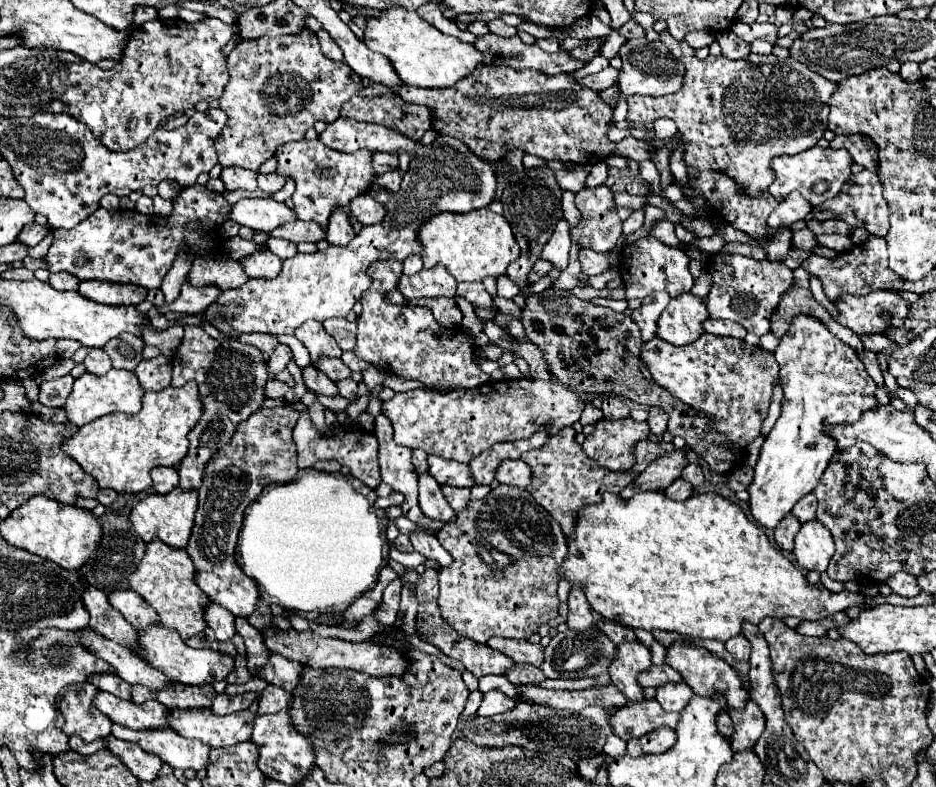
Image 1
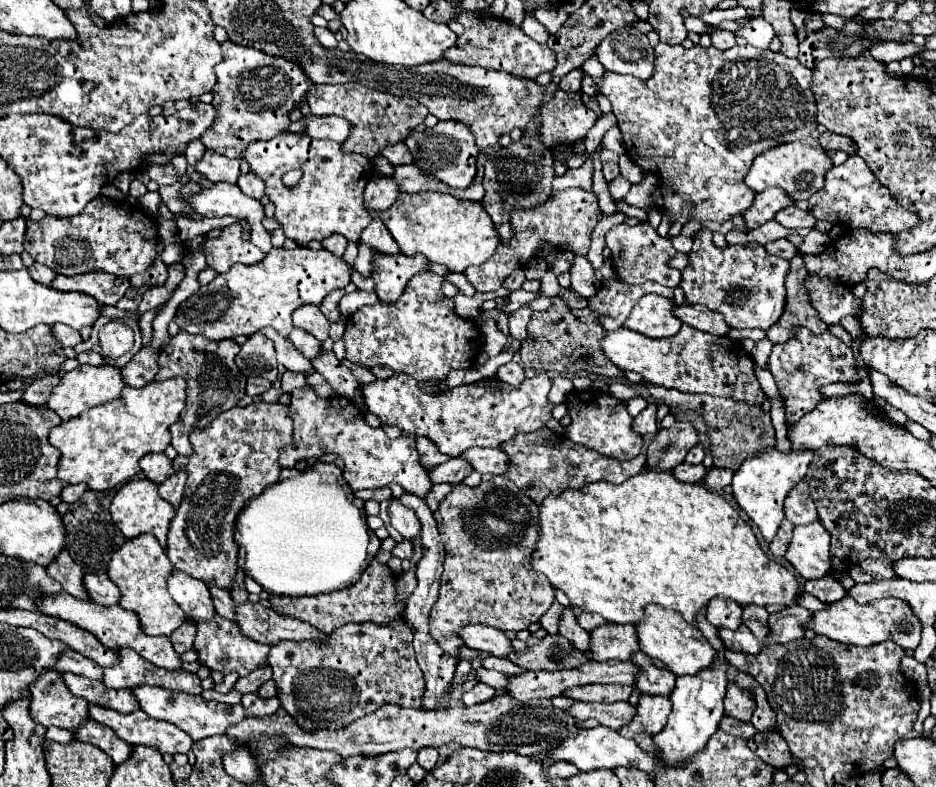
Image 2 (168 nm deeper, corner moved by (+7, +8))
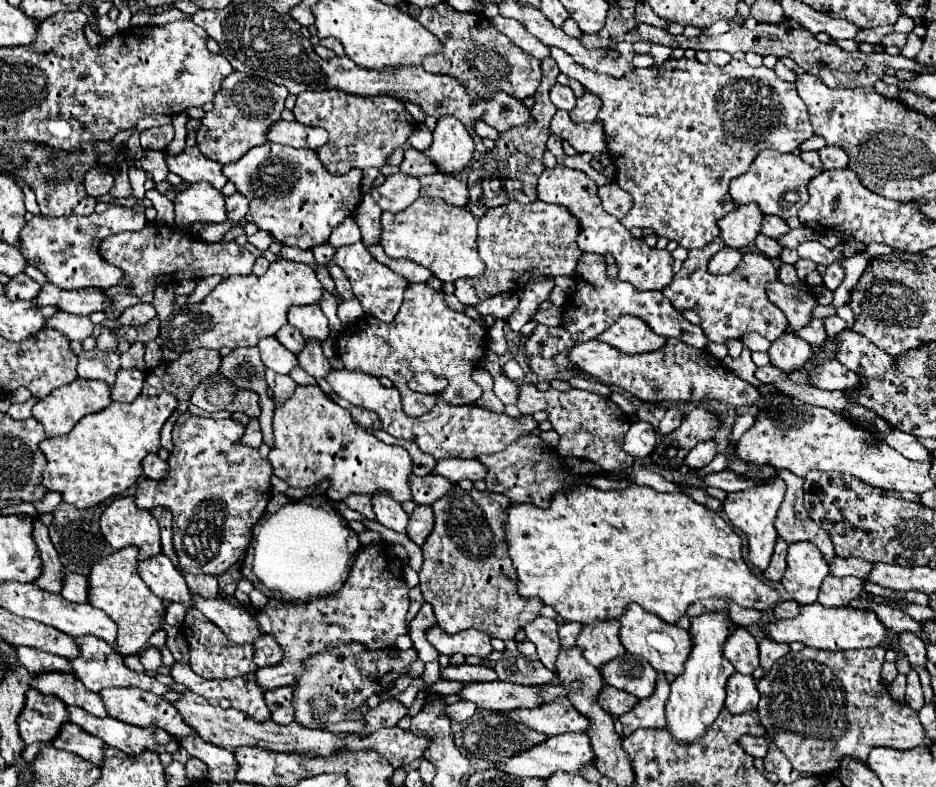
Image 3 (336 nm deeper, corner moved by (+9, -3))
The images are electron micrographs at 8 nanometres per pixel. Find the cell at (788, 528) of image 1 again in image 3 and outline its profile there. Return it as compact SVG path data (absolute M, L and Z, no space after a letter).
M778 539L774 555L772 555L772 561L770 561L770 565L768 565L766 573L764 573L772 583L780 581L782 575L784 575L784 569L786 569L786 551L788 551L788 543L784 539Z

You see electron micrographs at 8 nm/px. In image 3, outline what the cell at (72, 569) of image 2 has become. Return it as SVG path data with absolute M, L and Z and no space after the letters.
M34 519L34 541L40 549L40 557L44 563L44 571L34 581L34 585L38 585L44 591L50 591L50 593L60 593L62 579L64 579L64 565L60 563L58 551L54 549L54 545L48 537L48 529L40 523L40 519Z

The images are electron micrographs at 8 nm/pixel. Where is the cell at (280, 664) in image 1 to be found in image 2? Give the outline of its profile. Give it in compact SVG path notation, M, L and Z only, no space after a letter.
M216 614L214 620L210 620L210 622L198 622L196 630L198 630L198 634L194 640L194 652L198 654L198 662L208 666L210 670L216 670L222 674L236 672L238 676L248 676L252 670L268 664L266 656L270 652L270 646L258 644L258 642L242 636L238 626L232 620L226 620Z

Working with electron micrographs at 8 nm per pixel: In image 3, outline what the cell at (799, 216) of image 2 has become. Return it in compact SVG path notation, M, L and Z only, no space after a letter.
M766 215L764 217L764 227L762 227L762 233L772 237L772 239L780 239L782 235L786 235L790 231L786 219L780 219L776 215Z

